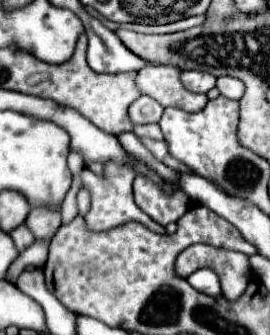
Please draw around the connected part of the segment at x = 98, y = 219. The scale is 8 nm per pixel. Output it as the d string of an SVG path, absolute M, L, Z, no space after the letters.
M108 162L104 166L104 176L96 176L94 172L90 172L88 168L84 168L80 172L80 180L82 180L82 188L90 192L90 200L92 200L92 206L88 210L88 214L84 216L86 224L94 230L104 230L104 228L114 228L114 226L120 226L128 220L138 220L140 224L144 224L146 228L150 228L152 232L158 232L158 234L166 234L166 230L156 224L152 218L148 218L134 202L132 198L132 180L134 180L134 170L128 168L128 166L118 166L114 162Z

